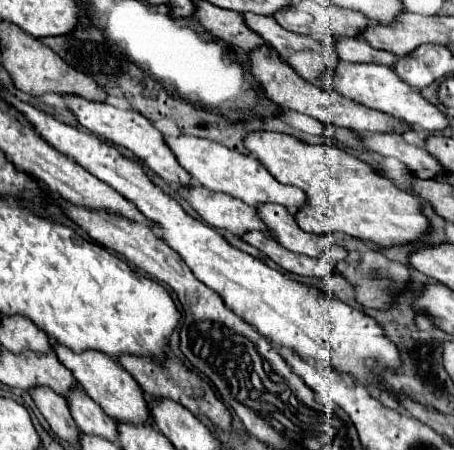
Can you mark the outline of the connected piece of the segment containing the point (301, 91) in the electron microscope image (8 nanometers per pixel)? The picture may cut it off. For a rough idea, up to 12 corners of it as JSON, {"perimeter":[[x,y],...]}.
{"perimeter":[[273,48],[251,74],[281,108],[363,132],[411,130],[339,92],[303,80]]}

